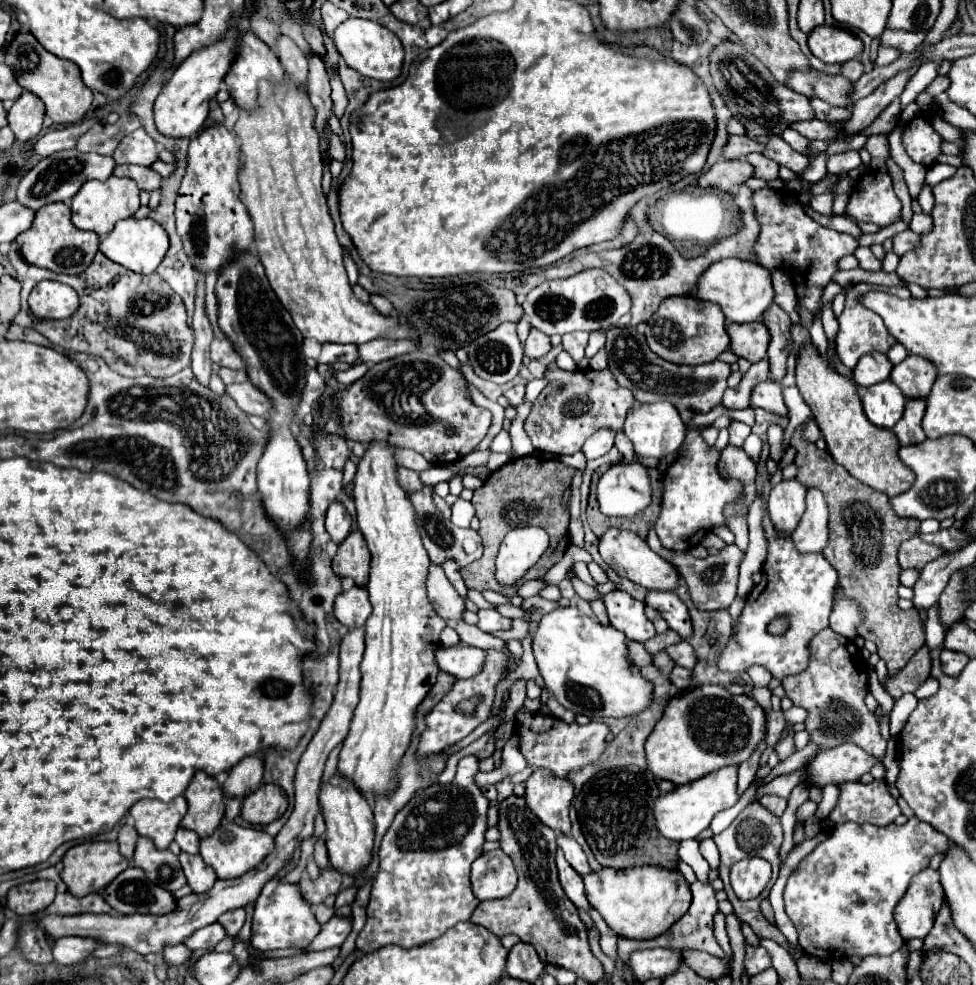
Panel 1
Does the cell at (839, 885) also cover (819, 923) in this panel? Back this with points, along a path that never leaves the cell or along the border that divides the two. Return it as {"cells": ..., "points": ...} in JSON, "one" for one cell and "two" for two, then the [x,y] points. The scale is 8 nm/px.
{"cells":"one","points":[[833,902]]}

